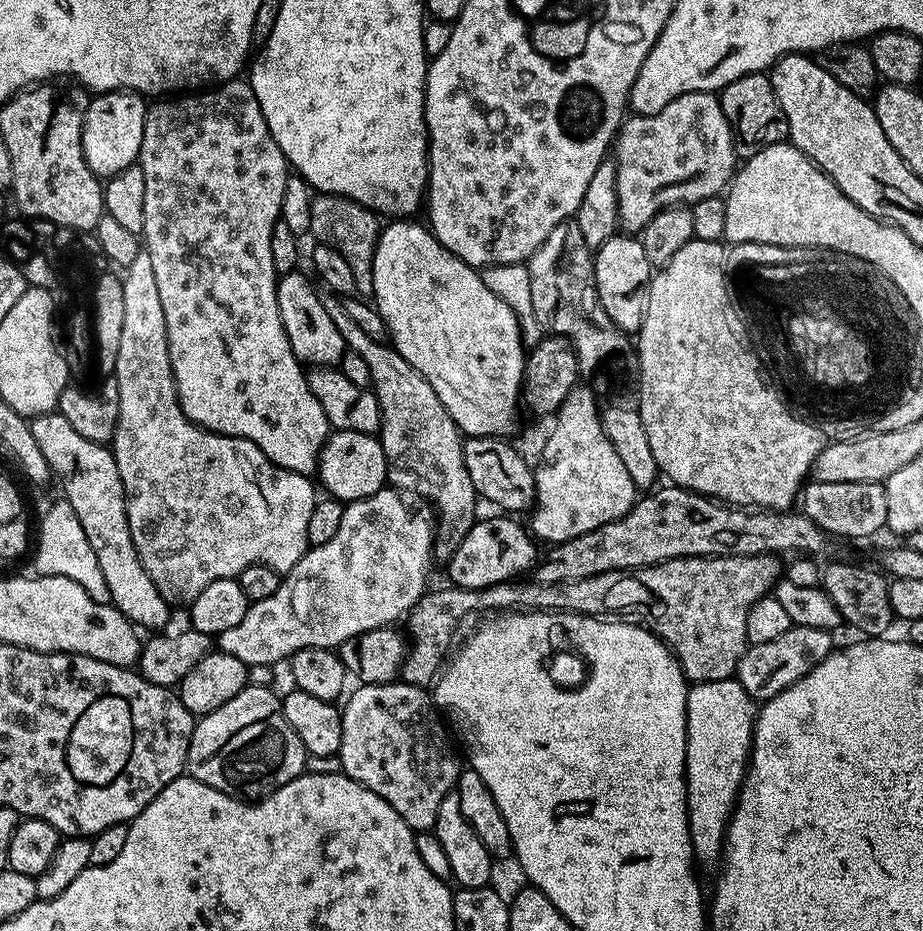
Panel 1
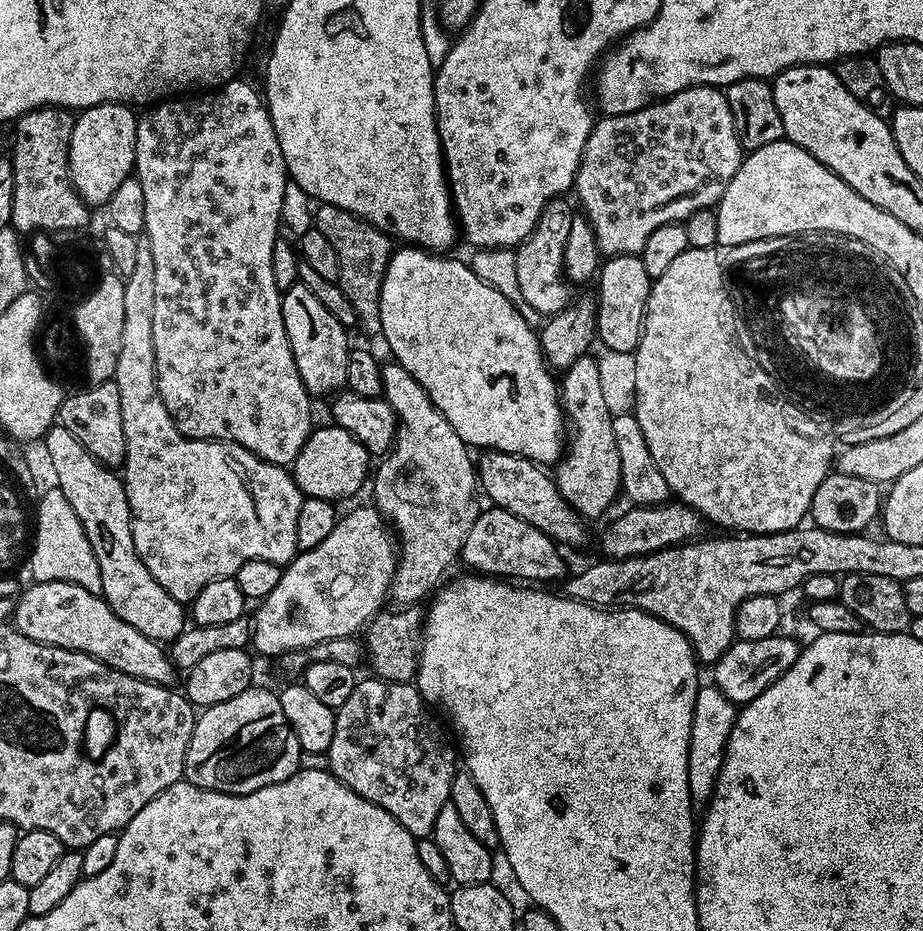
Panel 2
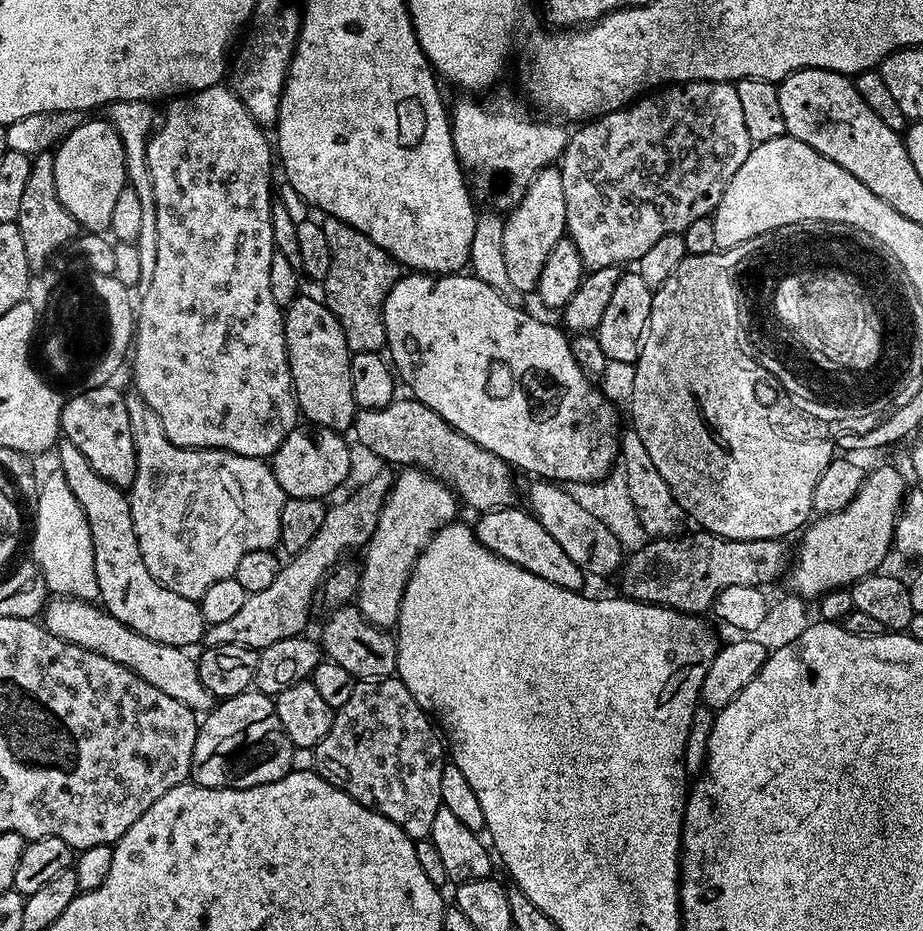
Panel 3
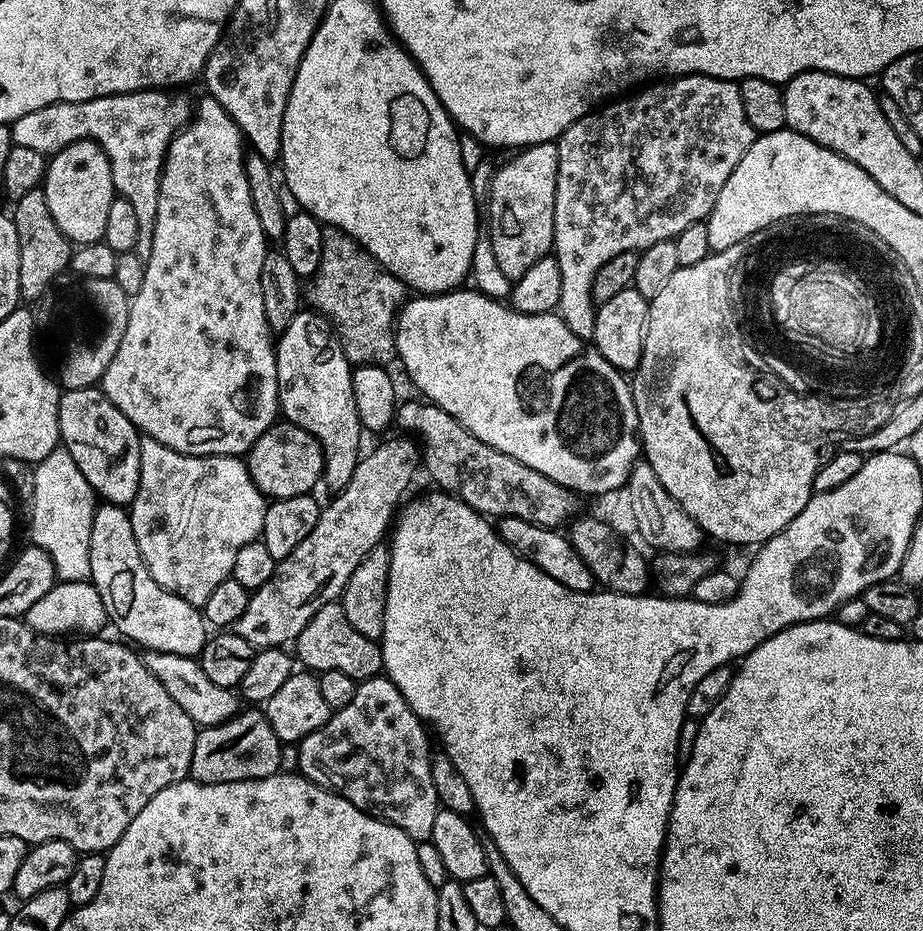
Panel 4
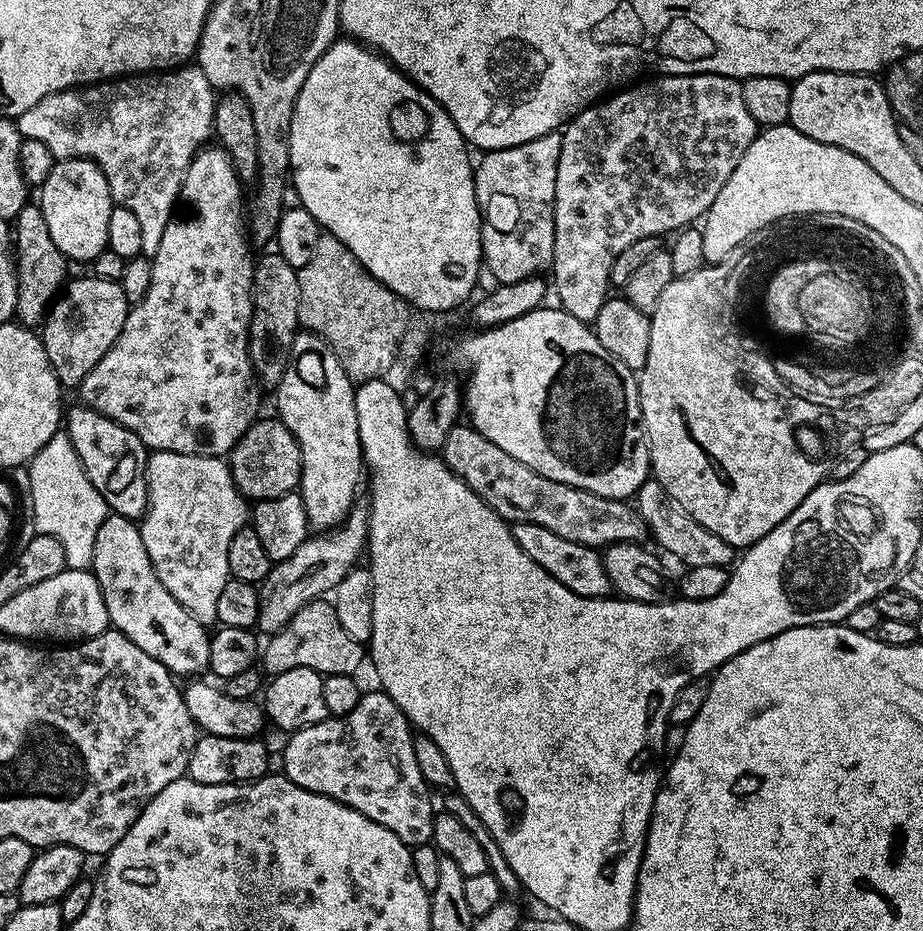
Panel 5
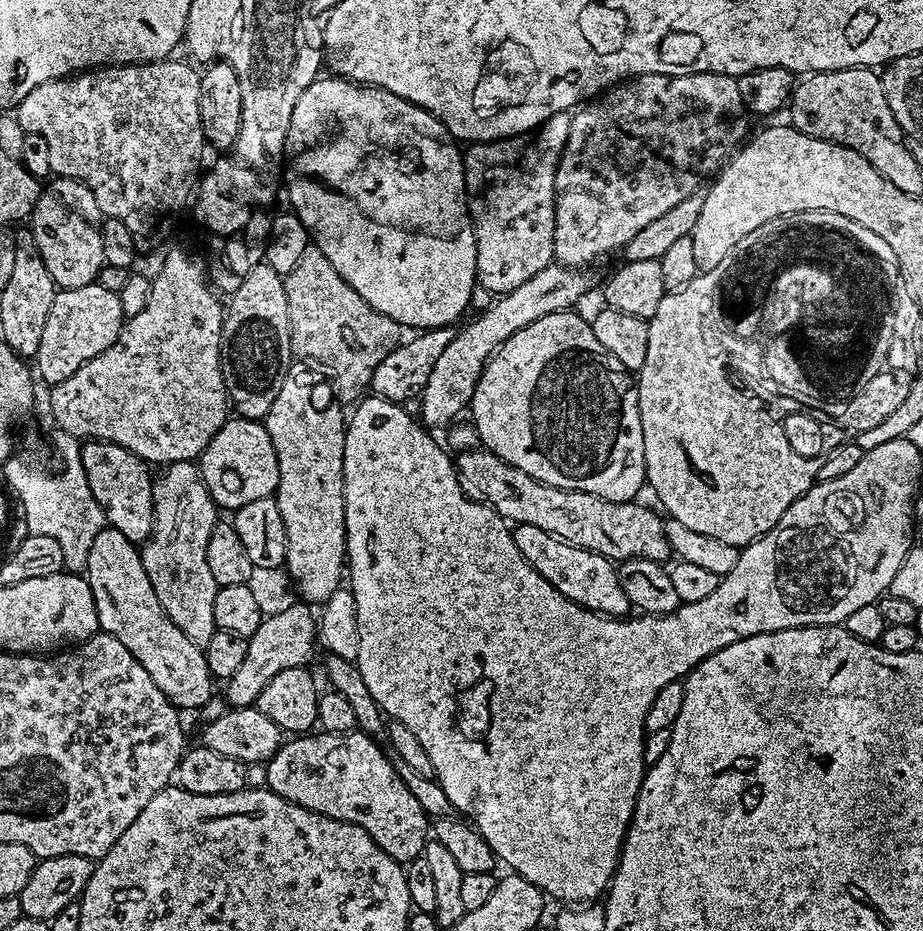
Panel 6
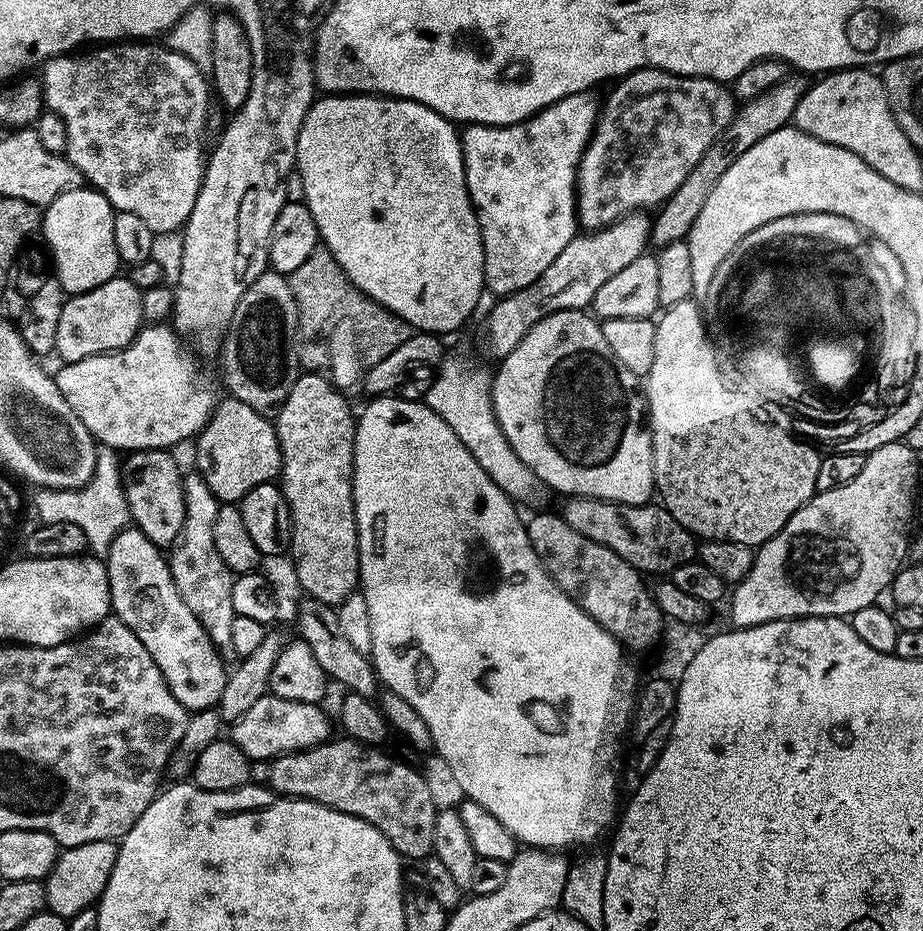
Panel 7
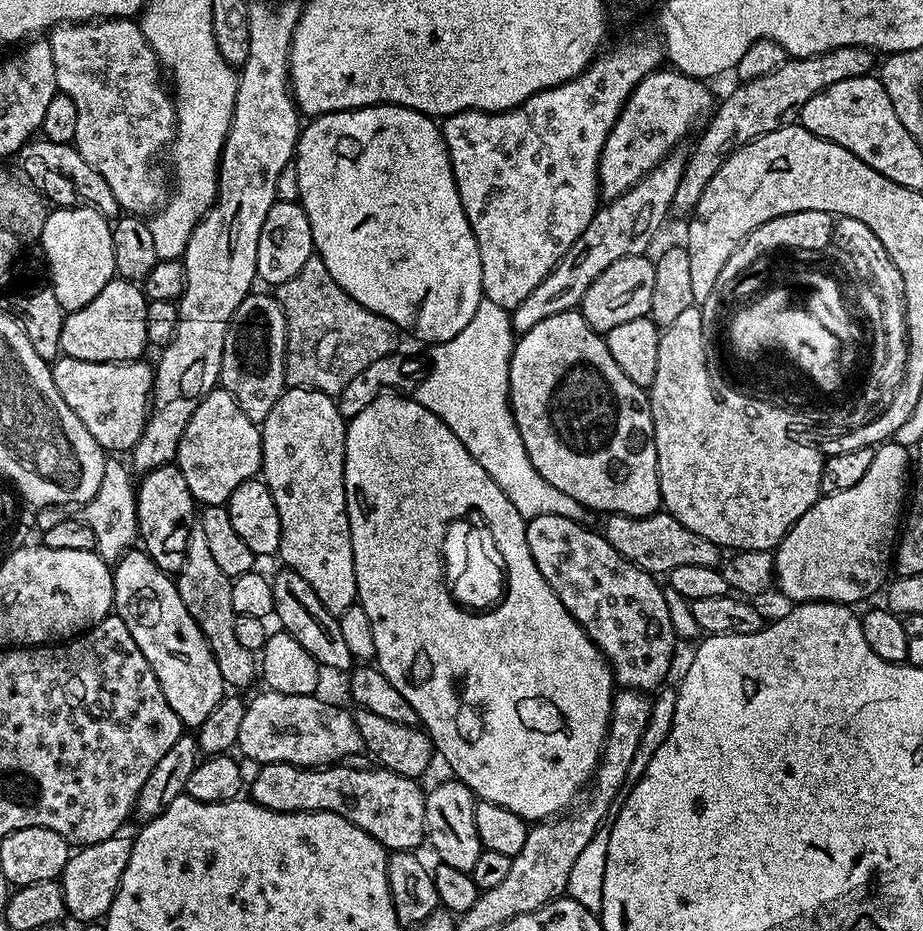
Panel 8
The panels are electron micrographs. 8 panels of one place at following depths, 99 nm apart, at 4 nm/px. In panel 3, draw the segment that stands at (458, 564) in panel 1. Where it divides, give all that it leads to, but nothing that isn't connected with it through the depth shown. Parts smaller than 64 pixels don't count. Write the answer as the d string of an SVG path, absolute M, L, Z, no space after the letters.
M523 507L495 508L479 513L478 519L480 521L474 524L474 531L478 542L482 542L486 550L506 558L506 562L522 566L522 570L530 570L530 574L538 574L538 578L546 578L546 582L554 582L554 586L562 586L571 592L579 592L585 587L585 572L574 566L574 561L566 554L566 550L562 550L562 546L550 538L546 526L539 524L535 516Z

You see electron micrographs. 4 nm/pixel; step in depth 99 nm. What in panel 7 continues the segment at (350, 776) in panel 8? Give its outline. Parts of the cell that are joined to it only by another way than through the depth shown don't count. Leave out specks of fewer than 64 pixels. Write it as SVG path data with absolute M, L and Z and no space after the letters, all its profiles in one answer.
M343 738L319 744L316 748L305 748L303 752L288 752L271 761L270 778L267 787L277 796L290 796L293 800L313 800L327 808L362 818L374 825L399 852L401 857L417 862L423 861L433 851L432 839L438 813L434 799L430 798L429 787L423 775L408 764L395 760L392 756L380 752L379 747L361 744L359 740Z

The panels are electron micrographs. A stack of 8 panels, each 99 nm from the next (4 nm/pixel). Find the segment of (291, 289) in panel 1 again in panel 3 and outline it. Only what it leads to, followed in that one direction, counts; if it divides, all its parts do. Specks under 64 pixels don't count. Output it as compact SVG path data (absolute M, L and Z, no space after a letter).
M300 294L287 305L284 317L284 345L288 348L292 392L296 396L296 407L299 413L309 423L320 427L332 428L339 432L349 431L358 411L350 382L352 353L348 351L348 343L342 326L336 321L336 316L328 309L323 299L315 300L312 296Z

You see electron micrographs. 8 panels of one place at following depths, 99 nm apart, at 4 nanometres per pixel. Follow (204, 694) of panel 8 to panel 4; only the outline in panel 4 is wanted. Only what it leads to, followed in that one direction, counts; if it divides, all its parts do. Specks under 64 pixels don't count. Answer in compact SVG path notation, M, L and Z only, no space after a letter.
M101 503L94 514L94 526L90 530L90 582L102 598L111 627L116 627L125 636L121 636L125 641L133 645L141 644L141 649L196 658L204 649L204 643L210 639L201 609L178 598L178 594L158 586L158 582L150 578L150 570L144 565L138 542L134 542L131 515L119 504Z

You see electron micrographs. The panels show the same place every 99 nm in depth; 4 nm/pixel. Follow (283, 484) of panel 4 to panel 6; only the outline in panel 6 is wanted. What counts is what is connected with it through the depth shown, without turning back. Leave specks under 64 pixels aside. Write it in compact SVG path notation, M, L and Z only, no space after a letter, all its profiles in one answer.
M233 415L214 434L206 446L206 450L200 453L198 465L205 479L205 484L212 492L214 499L221 509L232 508L238 510L250 502L256 502L258 498L273 495L279 486L279 454L276 452L275 444L272 441L271 434L267 426L259 419L247 420L244 416Z

